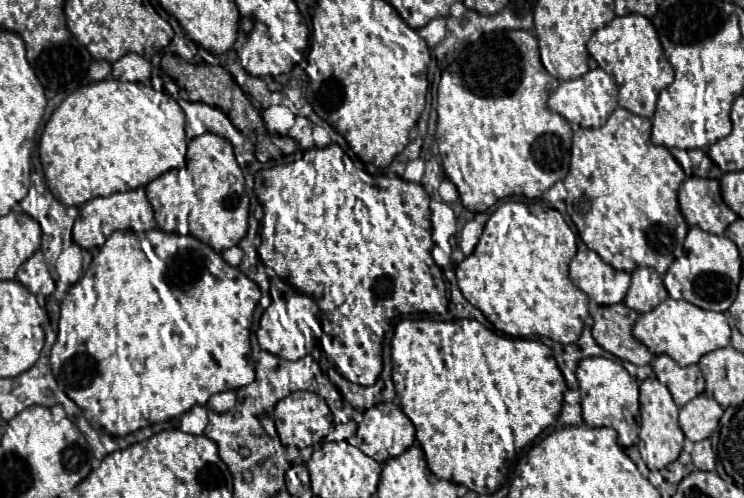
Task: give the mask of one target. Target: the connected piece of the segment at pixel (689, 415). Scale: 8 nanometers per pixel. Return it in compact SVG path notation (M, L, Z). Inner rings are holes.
M699 394L689 404L685 404L679 412L678 423L691 442L699 442L711 436L723 416L723 408L705 394Z

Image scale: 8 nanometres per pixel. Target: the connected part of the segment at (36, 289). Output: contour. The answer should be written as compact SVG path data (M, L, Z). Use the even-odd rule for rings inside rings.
M37 250L27 262L21 264L21 268L17 270L17 280L27 288L31 290L33 294L53 294L55 290L55 282L49 274L49 268L45 264L45 258L43 258L43 252Z

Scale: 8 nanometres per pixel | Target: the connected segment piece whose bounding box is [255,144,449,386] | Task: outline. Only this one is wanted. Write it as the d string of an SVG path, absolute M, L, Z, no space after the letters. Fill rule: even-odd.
M329 144L325 148L311 148L303 152L301 160L295 160L291 164L281 164L273 166L267 170L261 170L255 174L255 194L263 208L263 218L261 220L260 237L261 244L257 249L261 262L272 268L276 274L293 285L299 292L309 294L317 304L321 312L321 326L323 335L319 342L322 350L329 360L337 368L337 374L347 378L350 382L361 386L373 386L377 376L381 374L381 346L383 346L383 334L389 329L391 316L409 316L413 314L445 314L448 309L449 299L445 292L445 280L441 268L435 266L431 248L431 210L429 210L429 196L423 190L421 184L407 182L399 176L371 176L363 169L355 167L354 162L345 154L337 144Z

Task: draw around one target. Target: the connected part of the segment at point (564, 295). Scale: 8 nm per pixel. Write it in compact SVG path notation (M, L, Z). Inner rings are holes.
M507 200L485 224L483 236L471 256L455 268L458 286L469 304L479 308L485 318L509 336L547 336L559 344L571 344L579 338L589 318L589 298L569 280L569 262L578 251L577 235L557 210L540 203L525 204Z

